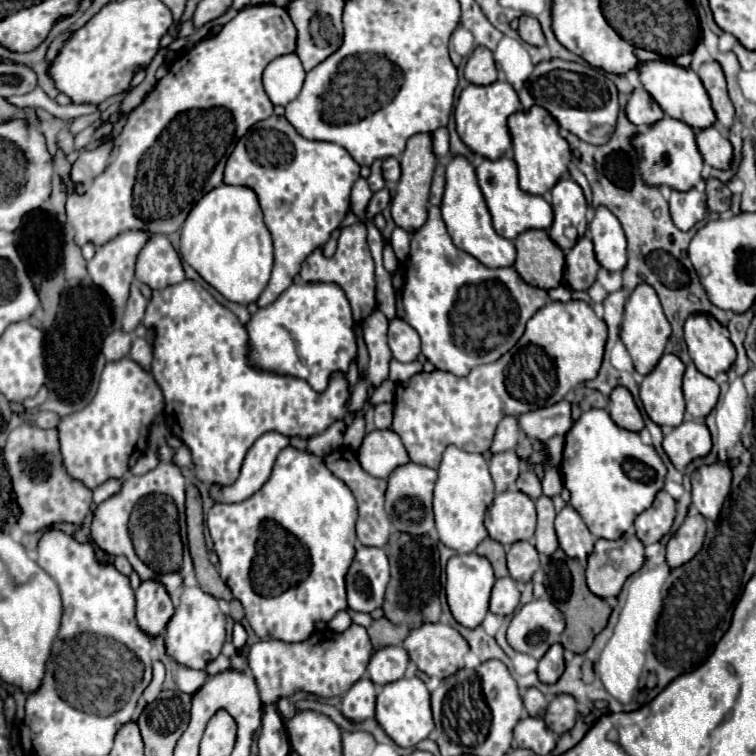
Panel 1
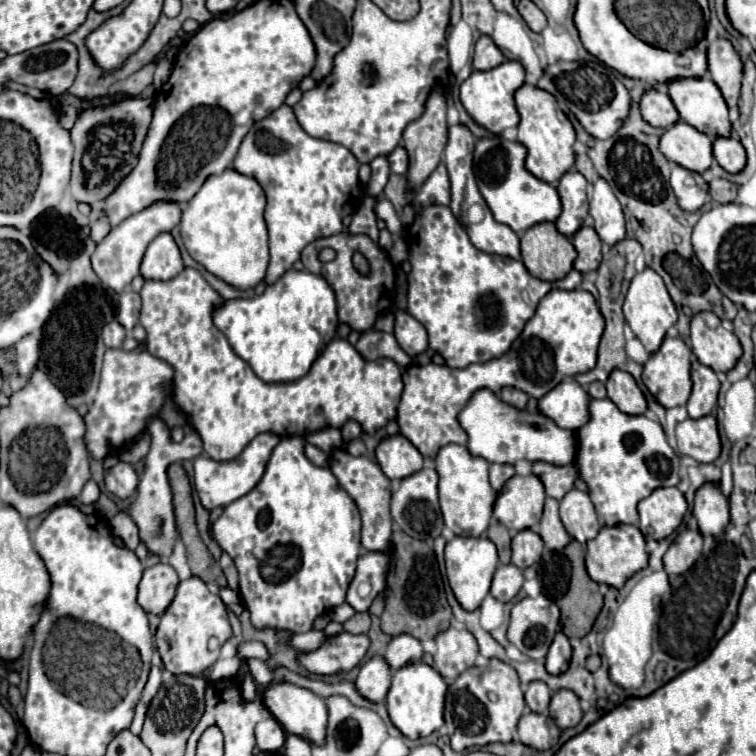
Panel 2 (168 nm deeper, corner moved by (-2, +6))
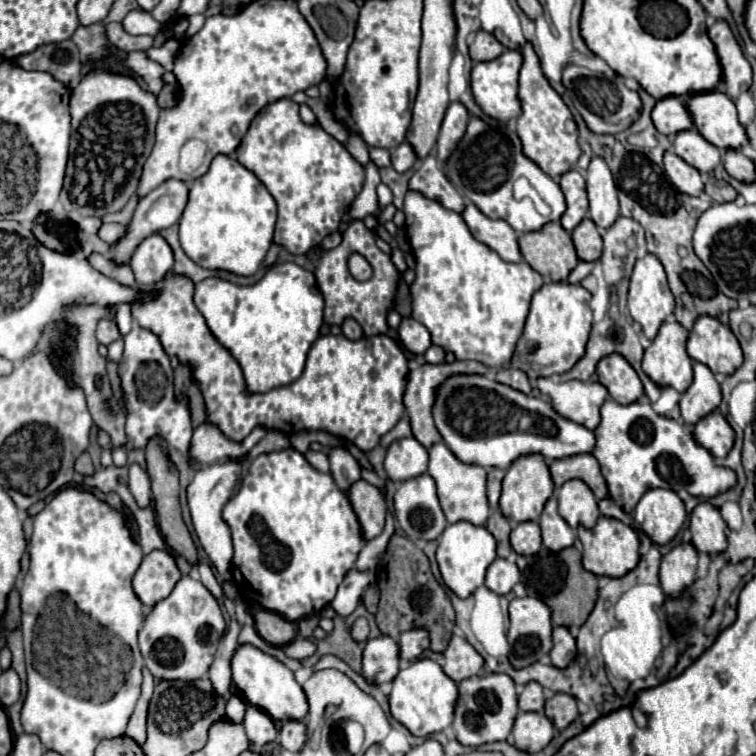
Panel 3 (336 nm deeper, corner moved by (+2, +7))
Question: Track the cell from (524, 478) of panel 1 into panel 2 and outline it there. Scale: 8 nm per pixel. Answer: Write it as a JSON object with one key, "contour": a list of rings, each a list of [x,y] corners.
{"contour":[[[536,462],[532,464],[532,472],[542,480],[546,494],[556,500],[562,500],[564,494],[574,488],[574,480],[580,476],[576,464],[554,466],[546,462]]]}

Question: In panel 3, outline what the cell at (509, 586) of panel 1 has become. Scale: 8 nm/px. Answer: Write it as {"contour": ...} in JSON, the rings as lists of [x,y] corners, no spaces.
{"contour":[[[496,559],[486,573],[486,587],[498,595],[506,595],[520,581],[520,570],[512,559]]]}

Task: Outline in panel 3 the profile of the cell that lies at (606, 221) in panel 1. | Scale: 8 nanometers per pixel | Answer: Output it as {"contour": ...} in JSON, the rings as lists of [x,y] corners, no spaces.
{"contour":[[[594,157],[590,161],[586,189],[588,189],[588,201],[590,201],[590,215],[594,223],[600,229],[612,227],[620,217],[616,185],[608,165],[600,157]]]}

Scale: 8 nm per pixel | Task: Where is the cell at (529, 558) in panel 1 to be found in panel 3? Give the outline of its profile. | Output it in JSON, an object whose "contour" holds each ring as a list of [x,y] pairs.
{"contour":[[[532,521],[518,523],[516,529],[512,529],[510,533],[510,545],[518,555],[536,555],[538,549],[542,547],[538,523]]]}

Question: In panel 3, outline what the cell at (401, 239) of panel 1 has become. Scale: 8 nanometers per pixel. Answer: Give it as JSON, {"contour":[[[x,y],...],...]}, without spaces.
{"contour":[[[368,163],[366,167],[366,181],[364,187],[360,191],[360,195],[354,199],[354,203],[350,205],[350,221],[362,221],[368,215],[376,215],[380,205],[378,205],[378,195],[376,195],[376,185],[380,183],[380,175],[378,169],[374,167],[374,163]]]}

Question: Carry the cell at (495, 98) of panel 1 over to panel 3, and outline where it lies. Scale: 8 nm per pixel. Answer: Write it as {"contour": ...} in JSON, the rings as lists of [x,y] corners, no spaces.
{"contour":[[[506,49],[500,57],[486,61],[486,63],[474,63],[470,73],[470,89],[474,95],[474,101],[480,105],[480,109],[498,121],[510,121],[520,115],[520,101],[518,101],[518,71],[522,67],[522,53],[520,49]]]}

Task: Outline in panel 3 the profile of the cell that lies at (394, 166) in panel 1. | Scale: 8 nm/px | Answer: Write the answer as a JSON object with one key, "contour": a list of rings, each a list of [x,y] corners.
{"contour":[[[406,141],[400,143],[400,145],[392,151],[392,167],[394,167],[398,173],[408,171],[414,163],[416,163],[416,155],[414,155],[412,147],[410,147]]]}

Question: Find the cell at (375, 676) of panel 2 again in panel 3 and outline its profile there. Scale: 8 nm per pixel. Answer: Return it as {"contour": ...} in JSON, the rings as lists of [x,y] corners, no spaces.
{"contour":[[[382,635],[366,643],[362,655],[362,675],[368,683],[390,683],[398,675],[400,665],[402,661],[398,655],[398,643],[392,637]]]}

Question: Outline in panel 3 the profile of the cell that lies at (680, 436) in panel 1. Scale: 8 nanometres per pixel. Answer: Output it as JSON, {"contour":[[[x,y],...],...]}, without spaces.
{"contour":[[[710,413],[710,415],[702,417],[692,427],[692,435],[694,435],[696,443],[700,443],[702,447],[706,447],[716,459],[724,459],[726,453],[730,451],[732,443],[734,443],[734,431],[732,431],[732,427],[718,413]]]}

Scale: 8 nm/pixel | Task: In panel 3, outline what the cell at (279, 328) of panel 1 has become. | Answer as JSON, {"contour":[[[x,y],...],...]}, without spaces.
{"contour":[[[276,263],[266,271],[266,275],[256,285],[248,287],[240,287],[216,277],[204,279],[202,283],[196,285],[194,303],[204,315],[206,325],[210,327],[214,337],[236,357],[244,371],[246,385],[254,393],[264,393],[274,387],[288,385],[302,375],[308,349],[318,339],[324,317],[324,299],[322,293],[318,291],[314,273],[298,267],[296,263]]]}

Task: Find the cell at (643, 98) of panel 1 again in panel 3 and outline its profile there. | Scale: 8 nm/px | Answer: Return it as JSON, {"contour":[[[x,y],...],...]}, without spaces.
{"contour":[[[664,97],[658,99],[652,109],[652,121],[654,127],[664,135],[676,135],[678,131],[690,129],[690,113],[686,111],[686,105],[680,97]]]}

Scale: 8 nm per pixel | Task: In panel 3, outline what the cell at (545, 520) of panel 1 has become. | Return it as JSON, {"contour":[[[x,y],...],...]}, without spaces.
{"contour":[[[554,495],[546,501],[538,525],[542,529],[544,547],[548,547],[550,551],[562,551],[562,549],[566,549],[566,547],[570,547],[574,543],[574,531],[558,515],[558,505],[556,505]]]}

